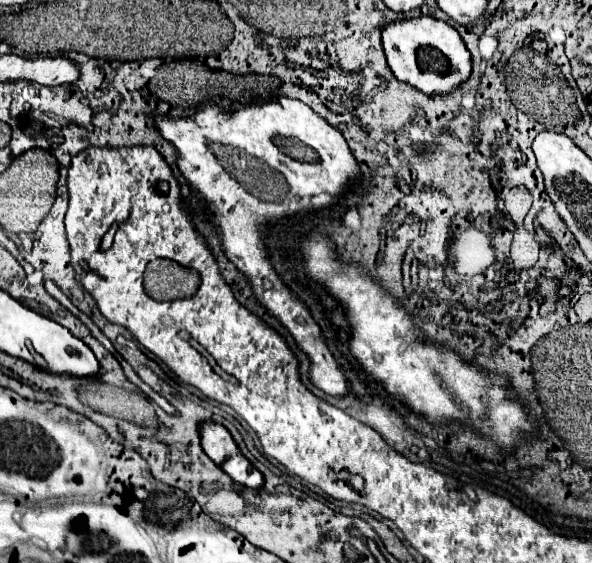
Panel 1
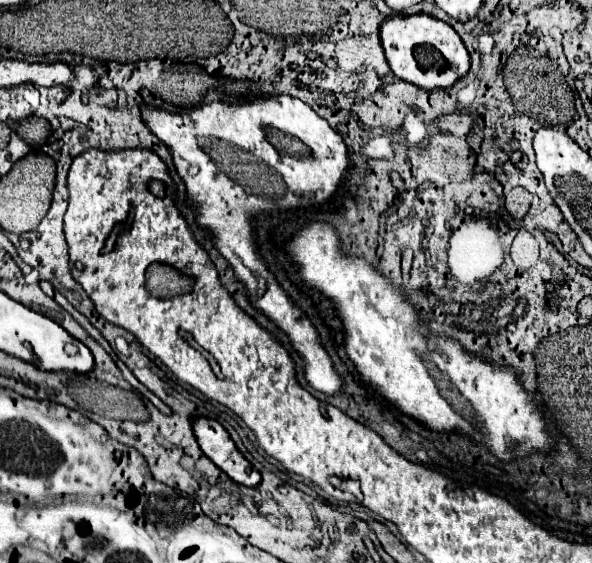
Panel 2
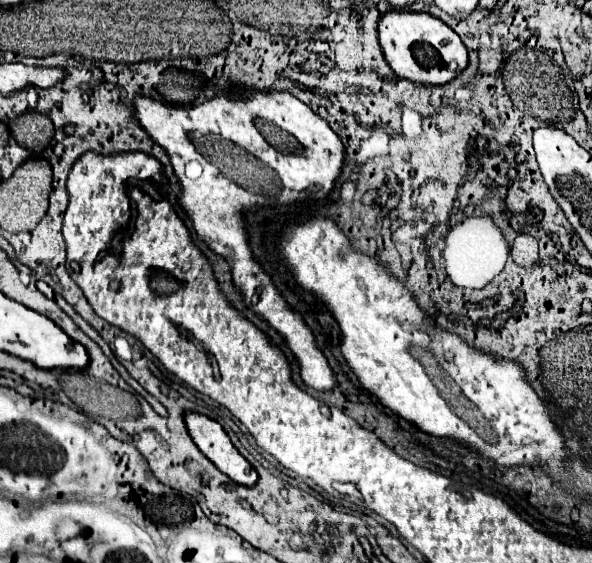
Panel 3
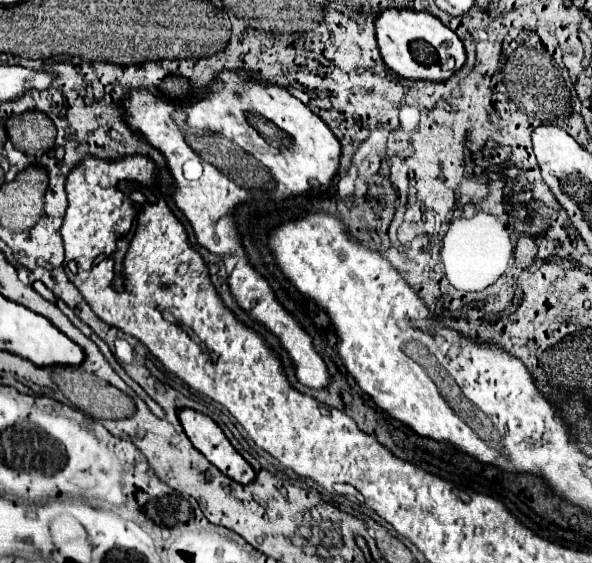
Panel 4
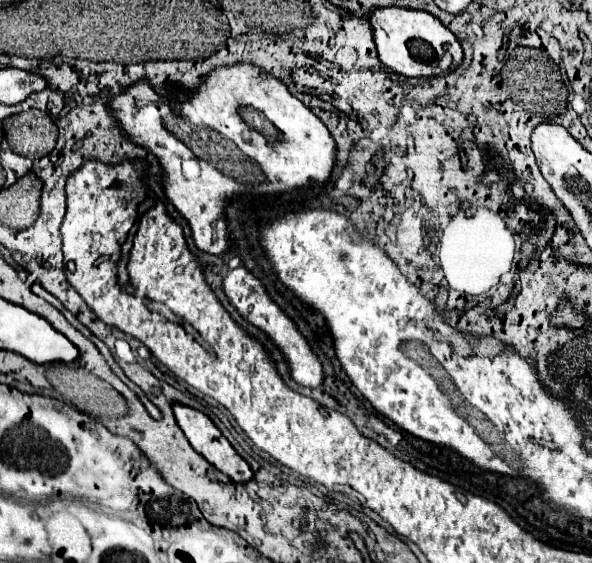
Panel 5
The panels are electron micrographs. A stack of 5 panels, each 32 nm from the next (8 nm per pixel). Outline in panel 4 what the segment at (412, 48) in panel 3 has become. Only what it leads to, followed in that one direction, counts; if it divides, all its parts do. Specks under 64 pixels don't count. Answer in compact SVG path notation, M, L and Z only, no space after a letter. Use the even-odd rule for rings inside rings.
M386 8L378 12L374 26L376 26L378 50L384 64L402 78L410 80L422 78L430 82L440 82L450 78L454 70L460 70L464 66L466 52L460 38L430 12Z

